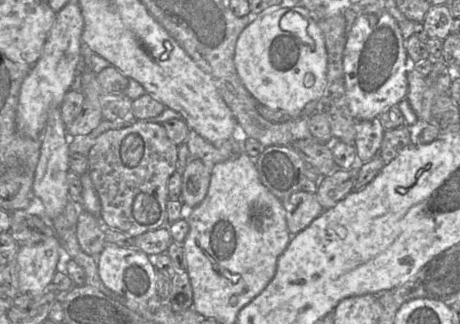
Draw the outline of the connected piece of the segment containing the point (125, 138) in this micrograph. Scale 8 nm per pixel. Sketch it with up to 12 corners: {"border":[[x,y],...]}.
{"border":[[162,124],[99,135],[88,172],[105,227],[166,226],[178,146]]}

